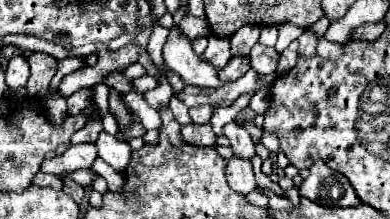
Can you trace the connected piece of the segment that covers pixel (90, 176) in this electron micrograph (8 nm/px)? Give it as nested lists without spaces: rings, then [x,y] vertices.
[[[86,169],[86,171],[74,171],[72,175],[68,175],[70,179],[74,179],[78,185],[82,185],[82,187],[90,187],[92,185],[92,181],[98,177],[92,169]]]

